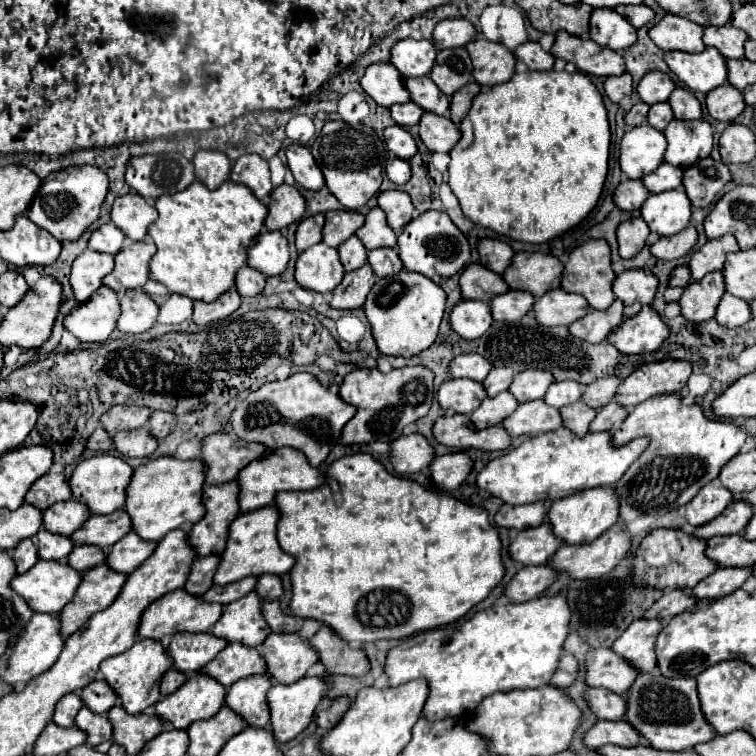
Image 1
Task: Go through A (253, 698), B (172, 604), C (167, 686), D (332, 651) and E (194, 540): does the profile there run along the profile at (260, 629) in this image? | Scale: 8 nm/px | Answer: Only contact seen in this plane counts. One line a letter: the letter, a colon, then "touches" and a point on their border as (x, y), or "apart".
A: apart
B: touches (218, 619)
C: apart
D: apart
E: apart

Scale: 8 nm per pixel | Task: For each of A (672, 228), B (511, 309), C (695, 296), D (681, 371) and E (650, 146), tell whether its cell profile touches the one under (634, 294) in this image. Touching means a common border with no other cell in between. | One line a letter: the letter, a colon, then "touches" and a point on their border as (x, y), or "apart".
A: apart
B: apart
C: apart
D: apart
E: apart

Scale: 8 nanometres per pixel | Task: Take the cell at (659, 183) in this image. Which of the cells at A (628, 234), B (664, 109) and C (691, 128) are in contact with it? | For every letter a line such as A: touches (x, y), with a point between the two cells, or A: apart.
A: apart
B: apart
C: touches (673, 165)

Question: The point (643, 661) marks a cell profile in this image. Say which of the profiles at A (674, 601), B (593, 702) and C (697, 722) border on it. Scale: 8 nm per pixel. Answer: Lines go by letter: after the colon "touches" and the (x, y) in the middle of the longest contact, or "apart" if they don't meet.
A: touches (653, 618)
B: apart
C: touches (648, 671)

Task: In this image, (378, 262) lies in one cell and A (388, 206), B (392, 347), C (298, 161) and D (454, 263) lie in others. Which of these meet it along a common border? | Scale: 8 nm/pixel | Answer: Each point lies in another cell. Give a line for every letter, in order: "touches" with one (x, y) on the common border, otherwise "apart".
A: apart
B: touches (390, 275)
C: apart
D: touches (399, 258)

